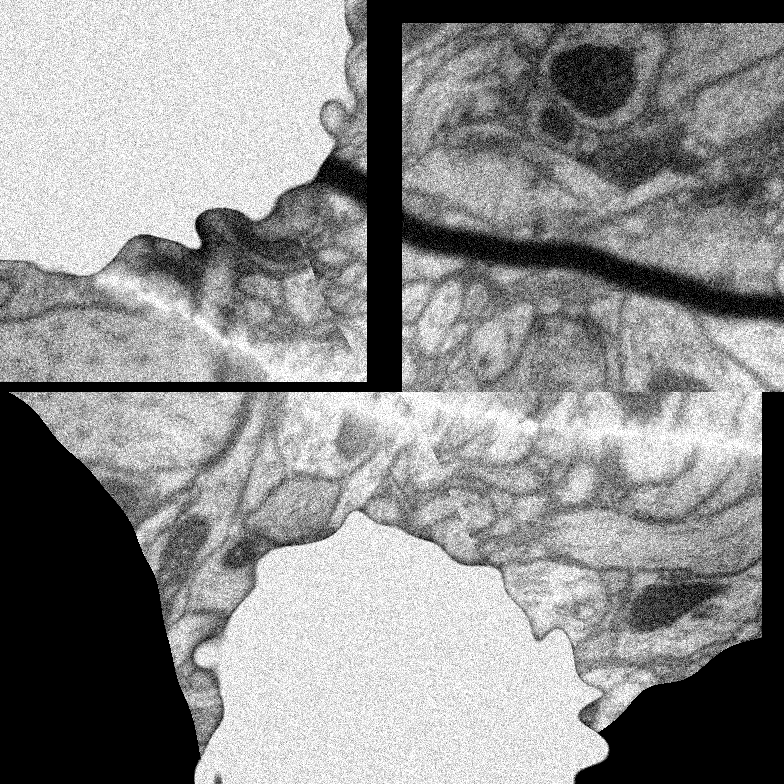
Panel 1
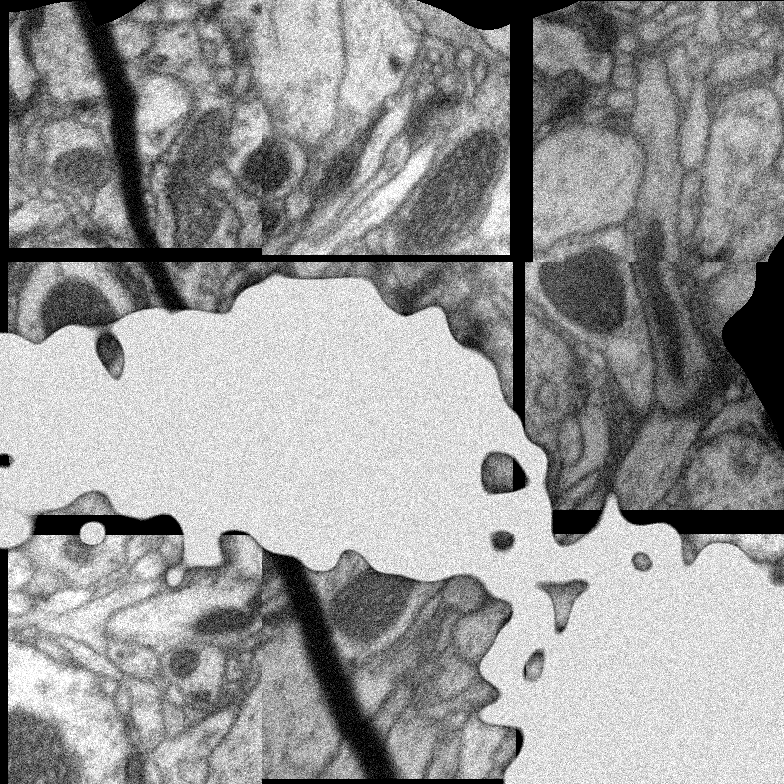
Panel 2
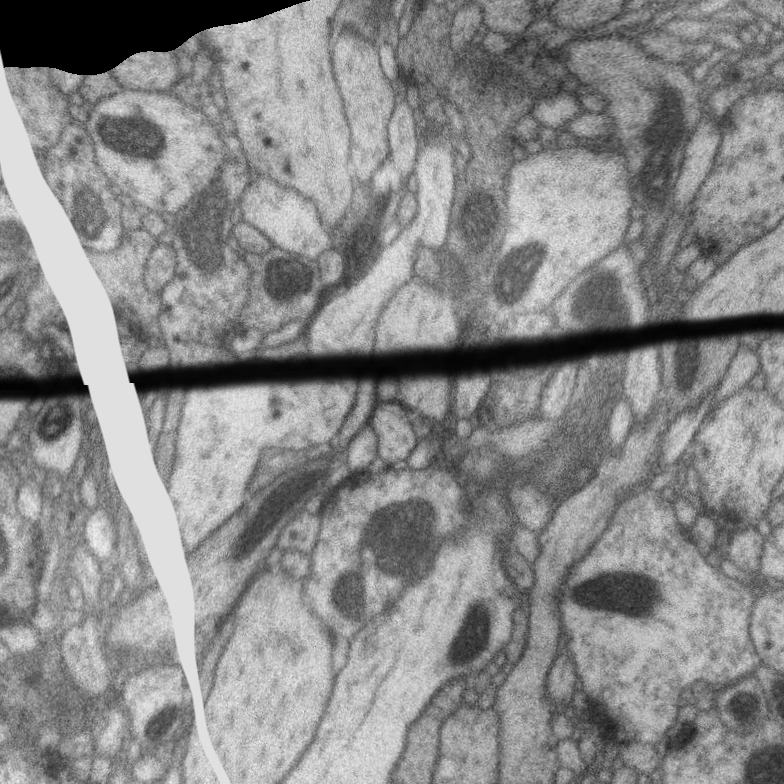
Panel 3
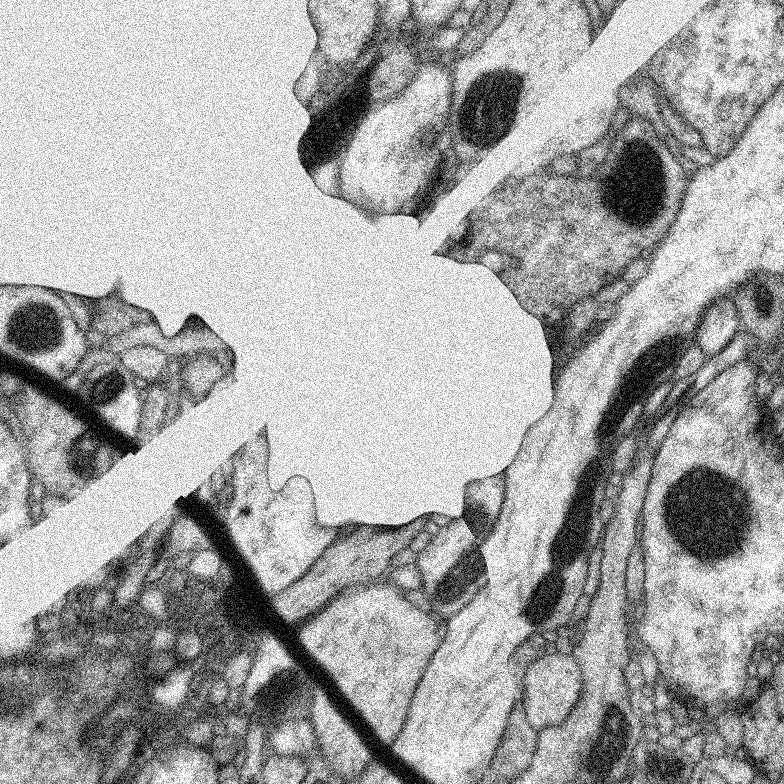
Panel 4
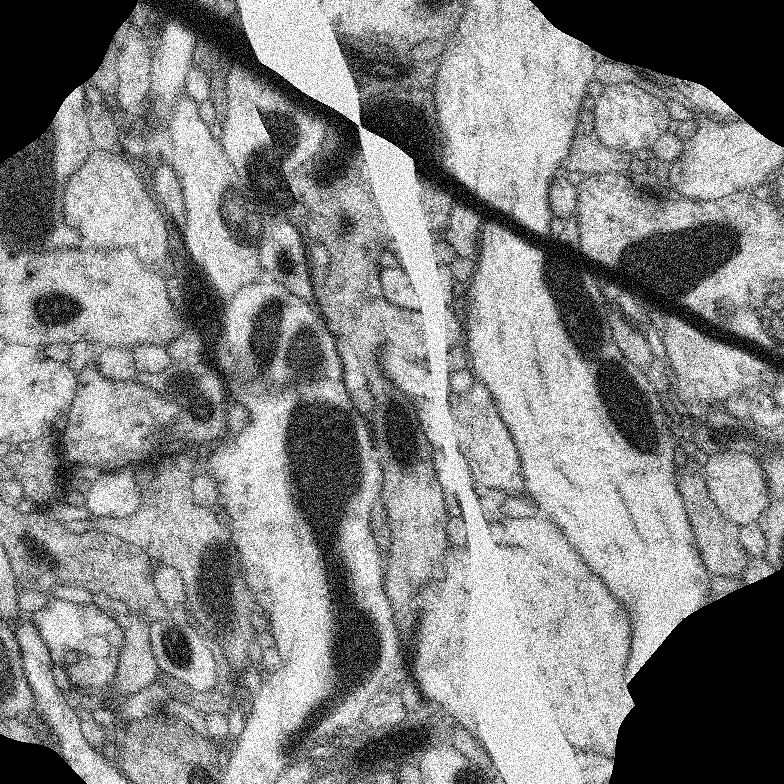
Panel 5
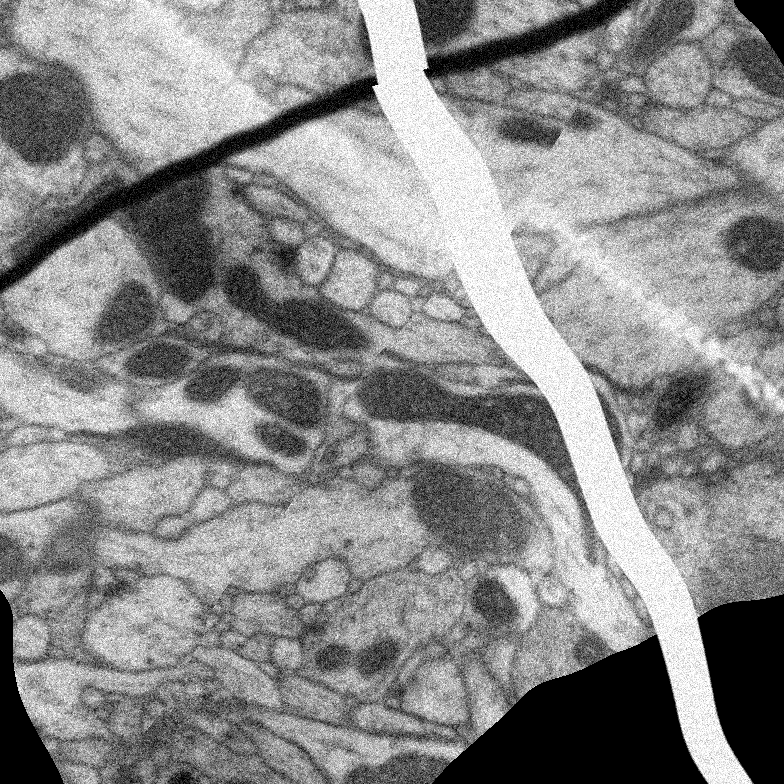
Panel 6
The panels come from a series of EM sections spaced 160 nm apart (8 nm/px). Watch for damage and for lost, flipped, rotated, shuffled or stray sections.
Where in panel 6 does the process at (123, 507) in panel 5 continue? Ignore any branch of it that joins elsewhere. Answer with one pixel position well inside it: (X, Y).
(322, 581)

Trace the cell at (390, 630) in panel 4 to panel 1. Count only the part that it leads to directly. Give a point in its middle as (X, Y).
(138, 396)

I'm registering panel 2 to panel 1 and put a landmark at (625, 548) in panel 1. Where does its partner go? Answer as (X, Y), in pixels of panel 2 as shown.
(703, 404)

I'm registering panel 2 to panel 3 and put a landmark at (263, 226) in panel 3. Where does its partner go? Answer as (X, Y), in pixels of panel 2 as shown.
(248, 170)

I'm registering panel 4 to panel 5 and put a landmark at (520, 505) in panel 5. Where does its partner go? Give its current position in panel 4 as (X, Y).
(438, 602)

